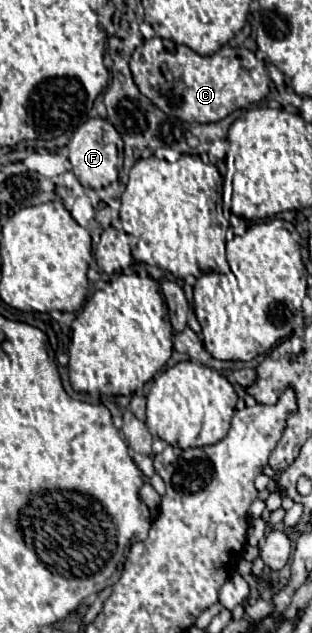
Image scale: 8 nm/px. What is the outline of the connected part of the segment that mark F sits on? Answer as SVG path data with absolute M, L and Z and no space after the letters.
M101 117L87 119L75 131L67 149L69 149L69 161L73 167L73 173L83 187L99 189L99 187L107 187L109 183L113 183L117 179L119 169L123 165L123 141L121 141L117 129L107 119L101 119Z

